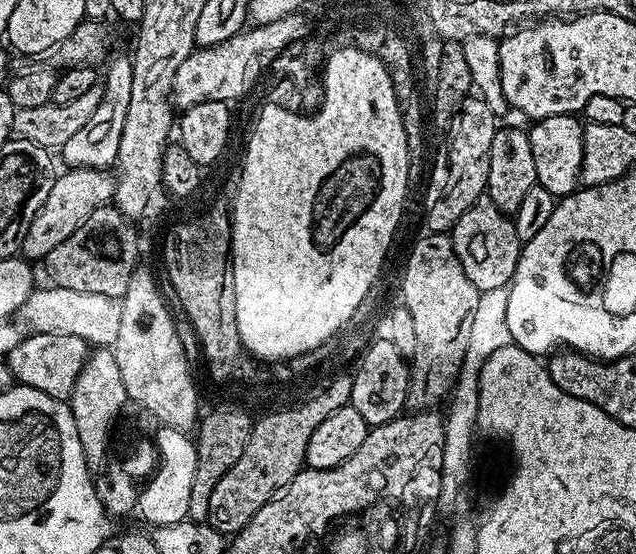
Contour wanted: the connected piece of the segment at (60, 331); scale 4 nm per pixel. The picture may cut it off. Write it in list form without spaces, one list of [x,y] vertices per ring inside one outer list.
[[[34,288],[33,294],[21,305],[19,321],[35,333],[51,335],[79,335],[91,347],[111,347],[119,335],[121,303],[118,298],[105,295],[91,295],[91,291],[70,289]]]

